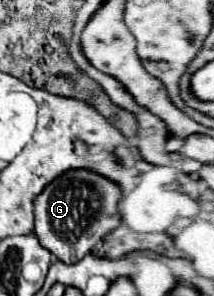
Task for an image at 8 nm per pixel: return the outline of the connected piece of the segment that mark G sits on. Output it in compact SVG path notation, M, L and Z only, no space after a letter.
M78 168L64 172L58 180L46 184L46 188L34 198L34 234L56 258L74 264L122 222L118 216L120 194L122 190L114 180L106 180L106 176L94 170Z

